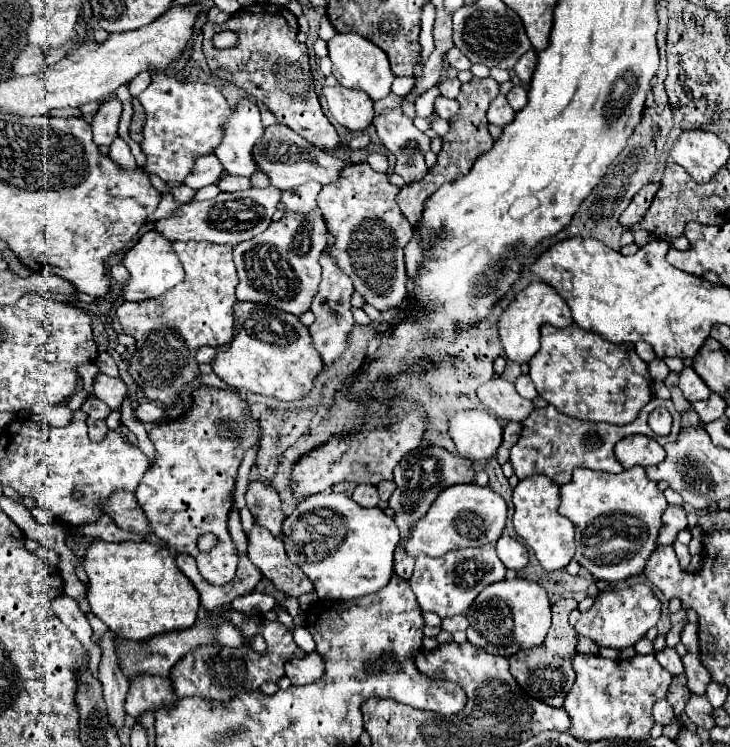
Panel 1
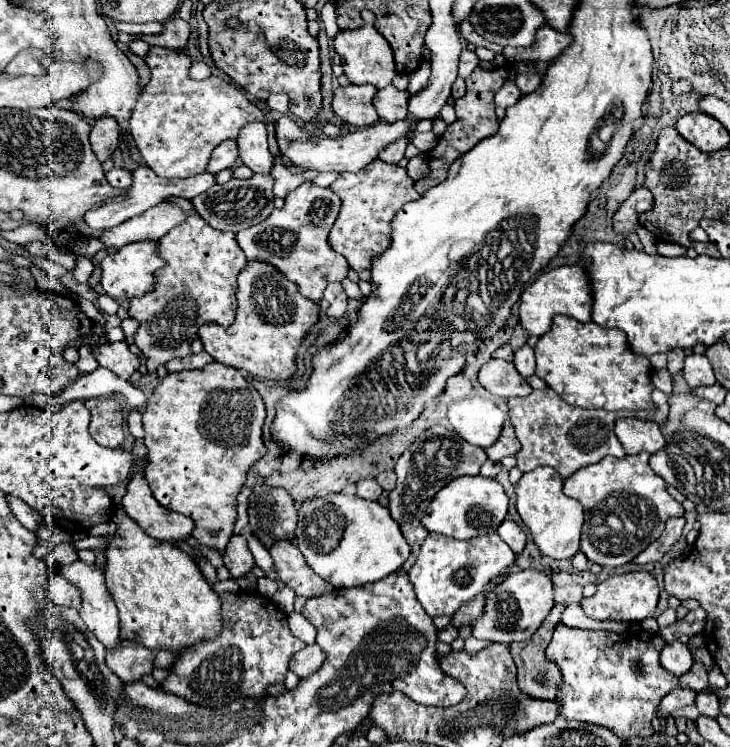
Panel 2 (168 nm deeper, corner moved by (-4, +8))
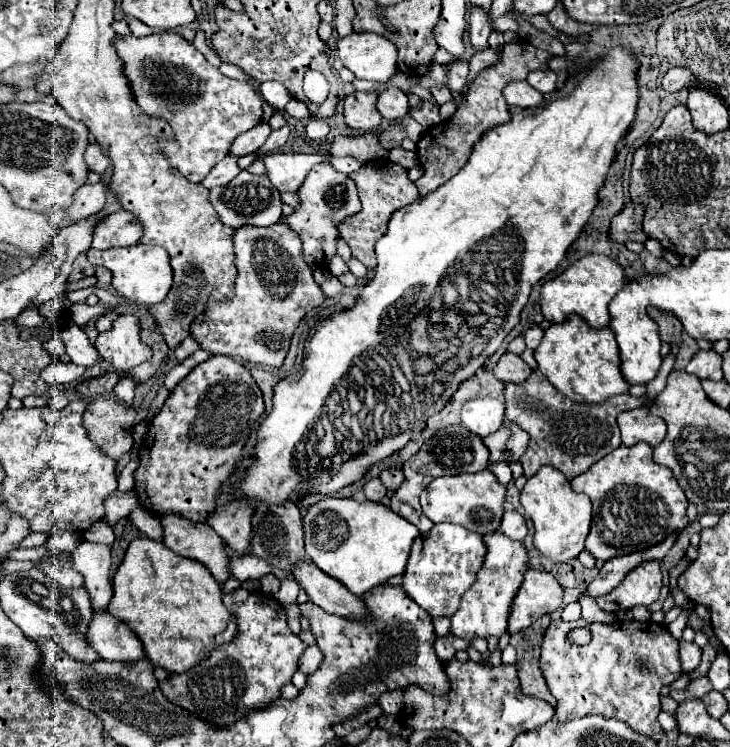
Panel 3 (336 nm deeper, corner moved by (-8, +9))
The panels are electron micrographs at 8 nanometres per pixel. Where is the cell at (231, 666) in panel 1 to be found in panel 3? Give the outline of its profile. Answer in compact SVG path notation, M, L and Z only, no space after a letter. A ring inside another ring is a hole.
M237 588L223 596L223 604L237 620L237 634L233 642L213 650L195 668L183 674L169 674L169 678L159 686L177 706L207 722L229 726L233 720L245 716L247 710L263 708L279 696L281 686L289 684L291 676L297 672L299 656L307 646L289 630L285 610L277 600Z

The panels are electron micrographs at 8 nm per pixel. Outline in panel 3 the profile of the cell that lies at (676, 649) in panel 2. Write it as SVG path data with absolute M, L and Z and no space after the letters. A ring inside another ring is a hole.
M679 640L679 660L681 660L683 672L695 670L701 662L701 648L695 642Z

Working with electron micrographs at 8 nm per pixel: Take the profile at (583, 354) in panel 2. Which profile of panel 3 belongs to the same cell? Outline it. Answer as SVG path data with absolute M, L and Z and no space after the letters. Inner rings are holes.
M571 314L561 324L551 324L539 348L535 350L535 360L539 370L547 376L547 380L569 400L575 402L605 402L611 396L629 392L629 382L621 376L621 358L619 346L615 342L611 328L593 328L587 320L577 314Z

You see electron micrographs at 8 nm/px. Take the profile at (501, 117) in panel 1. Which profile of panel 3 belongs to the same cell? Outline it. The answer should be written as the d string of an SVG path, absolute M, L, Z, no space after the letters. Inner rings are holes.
M525 80L523 82L511 82L505 86L503 90L503 98L507 100L507 104L511 106L521 106L521 108L529 108L535 106L543 100L543 94L537 92L535 88L531 88Z

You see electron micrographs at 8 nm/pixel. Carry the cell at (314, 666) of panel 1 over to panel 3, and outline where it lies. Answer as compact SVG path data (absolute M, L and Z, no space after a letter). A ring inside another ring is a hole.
M309 646L299 660L299 670L309 676L321 666L321 662L323 662L323 652L319 650L319 646Z

